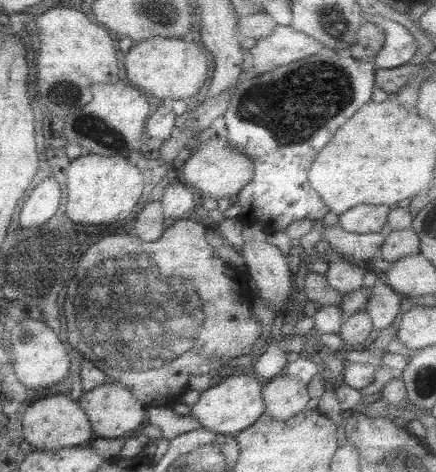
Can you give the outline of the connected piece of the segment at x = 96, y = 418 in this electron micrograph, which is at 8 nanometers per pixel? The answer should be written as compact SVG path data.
M109 381L83 392L76 402L86 414L92 433L104 439L117 438L137 430L146 410L124 386Z

